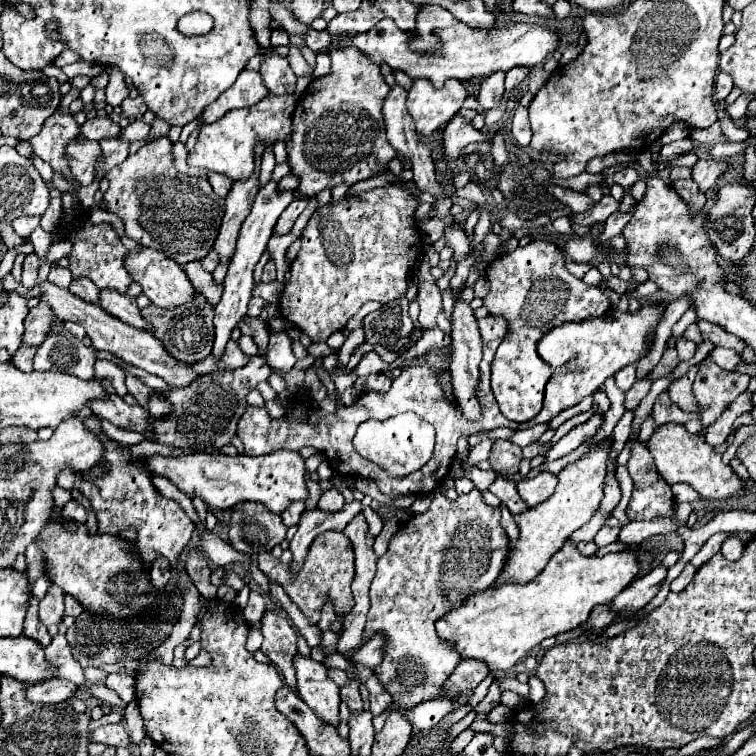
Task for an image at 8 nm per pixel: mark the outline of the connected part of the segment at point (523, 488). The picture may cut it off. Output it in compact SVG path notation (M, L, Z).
M545 471L537 473L537 475L531 477L531 479L523 479L523 481L517 483L517 491L519 491L521 499L523 499L529 507L539 505L539 503L543 503L545 499L549 499L549 497L553 495L555 487L557 487L557 477L551 475L551 473L545 473Z

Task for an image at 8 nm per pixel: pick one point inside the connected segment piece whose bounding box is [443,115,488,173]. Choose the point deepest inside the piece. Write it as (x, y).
(459, 133)

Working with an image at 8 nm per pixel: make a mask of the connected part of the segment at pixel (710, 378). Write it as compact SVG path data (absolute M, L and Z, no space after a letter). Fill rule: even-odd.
M709 357L699 363L699 373L693 383L693 395L699 407L701 425L707 427L719 419L723 409L741 395L749 385L747 373L727 373Z

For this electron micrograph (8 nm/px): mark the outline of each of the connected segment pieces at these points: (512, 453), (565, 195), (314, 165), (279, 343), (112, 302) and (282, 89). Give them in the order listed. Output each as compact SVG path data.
M497 439L495 445L493 445L493 449L491 449L489 463L491 463L491 469L497 475L507 477L507 475L515 475L519 471L521 459L523 459L521 447L509 443L507 439Z
M543 187L551 197L563 201L573 213L585 213L589 211L595 203L591 201L591 197L583 195L583 193L577 193L573 189L563 189L563 187Z
M351 47L331 51L331 61L333 61L331 73L321 79L313 79L299 97L297 107L293 111L291 139L287 139L287 159L293 169L291 175L301 177L297 189L307 197L317 195L327 187L337 187L341 183L353 185L357 181L369 179L377 173L379 167L387 167L389 159L397 157L397 151L387 143L385 137L385 123L381 109L383 99L387 97L387 91L391 91L391 87L385 83L379 67Z
M285 331L281 333L271 333L271 341L269 341L269 349L265 355L269 367L273 371L281 371L281 373L289 373L295 365L295 355L291 351L291 339Z
M101 291L101 303L99 303L107 313L113 317L121 319L127 325L133 325L137 329L145 329L153 333L153 327L141 317L141 311L137 307L137 299L127 295L127 293L117 293L117 291Z
M271 53L263 59L259 73L263 75L265 87L275 93L275 95L285 95L296 93L297 77L291 71L287 57L279 55L279 53Z

